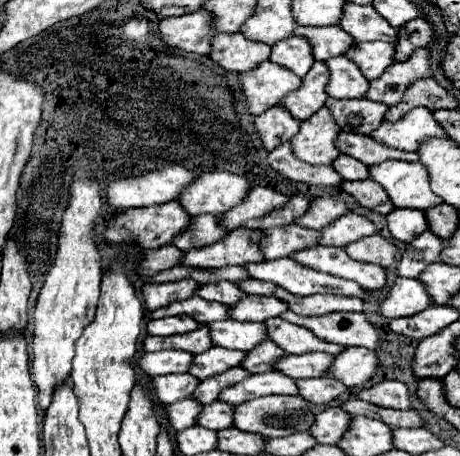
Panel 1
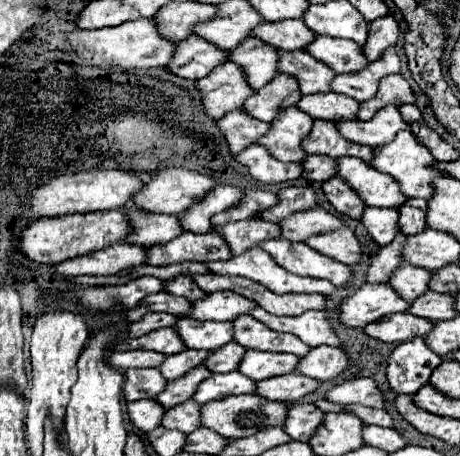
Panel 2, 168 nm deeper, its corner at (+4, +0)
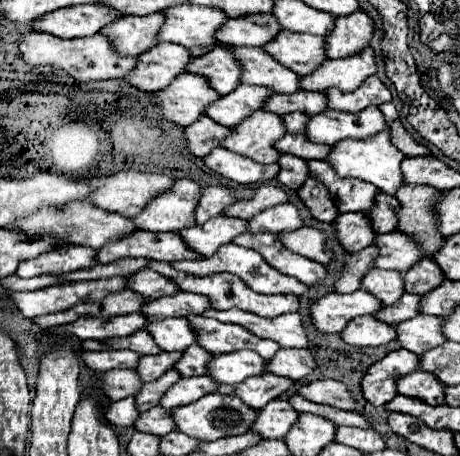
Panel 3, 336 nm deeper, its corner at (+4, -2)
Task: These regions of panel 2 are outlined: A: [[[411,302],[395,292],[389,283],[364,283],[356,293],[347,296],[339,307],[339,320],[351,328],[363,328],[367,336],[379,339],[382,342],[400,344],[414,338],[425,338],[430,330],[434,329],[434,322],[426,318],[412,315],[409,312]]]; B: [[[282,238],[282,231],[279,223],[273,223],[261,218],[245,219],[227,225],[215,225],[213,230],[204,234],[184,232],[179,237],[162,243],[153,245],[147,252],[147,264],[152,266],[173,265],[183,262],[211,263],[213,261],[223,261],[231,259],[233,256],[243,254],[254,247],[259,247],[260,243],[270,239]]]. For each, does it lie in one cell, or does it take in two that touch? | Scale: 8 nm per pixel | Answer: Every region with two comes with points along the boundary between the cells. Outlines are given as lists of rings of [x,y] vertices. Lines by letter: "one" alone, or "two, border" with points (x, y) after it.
A: two, border (408, 312), (391, 312), (362, 327)
B: two, border (213, 230), (221, 234), (233, 255)

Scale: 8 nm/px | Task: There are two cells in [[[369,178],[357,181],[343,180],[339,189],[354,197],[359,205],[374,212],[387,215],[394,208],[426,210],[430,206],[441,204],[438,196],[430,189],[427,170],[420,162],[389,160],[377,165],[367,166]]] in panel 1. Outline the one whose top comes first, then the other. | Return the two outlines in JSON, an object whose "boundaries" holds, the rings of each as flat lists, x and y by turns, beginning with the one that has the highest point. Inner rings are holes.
{"boundaries":[[[383,161,367,166,367,173,382,186,394,208,426,210,441,204,430,189,427,170,420,162]],[[370,178,357,181,343,180,339,189,349,193,362,207,381,215,385,216,394,210,394,205,389,201,382,186,378,186,378,183]]]}

